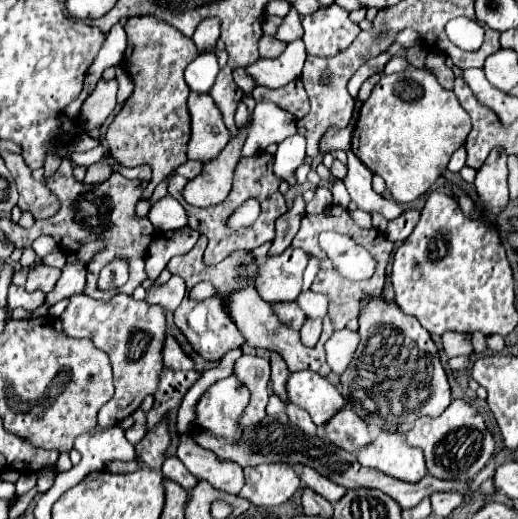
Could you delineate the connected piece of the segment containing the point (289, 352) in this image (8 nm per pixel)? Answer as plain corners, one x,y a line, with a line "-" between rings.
246,285
238,291
232,291
226,299
226,309
230,311
230,317
234,319
234,325
238,325
238,331
246,337
246,343
252,345
252,347
260,347
260,349
268,349
268,351
274,351
278,353
286,365
288,365
288,371
294,373
294,371
304,371
304,369
310,369
310,371
318,371
322,365
324,365
325,350
324,344
334,333
334,327
330,323
328,316
323,319
323,330
320,336
320,343
316,347
304,347
302,341
300,341
300,333
286,327
278,317
276,313
272,311
272,307
260,299
258,291
254,285

